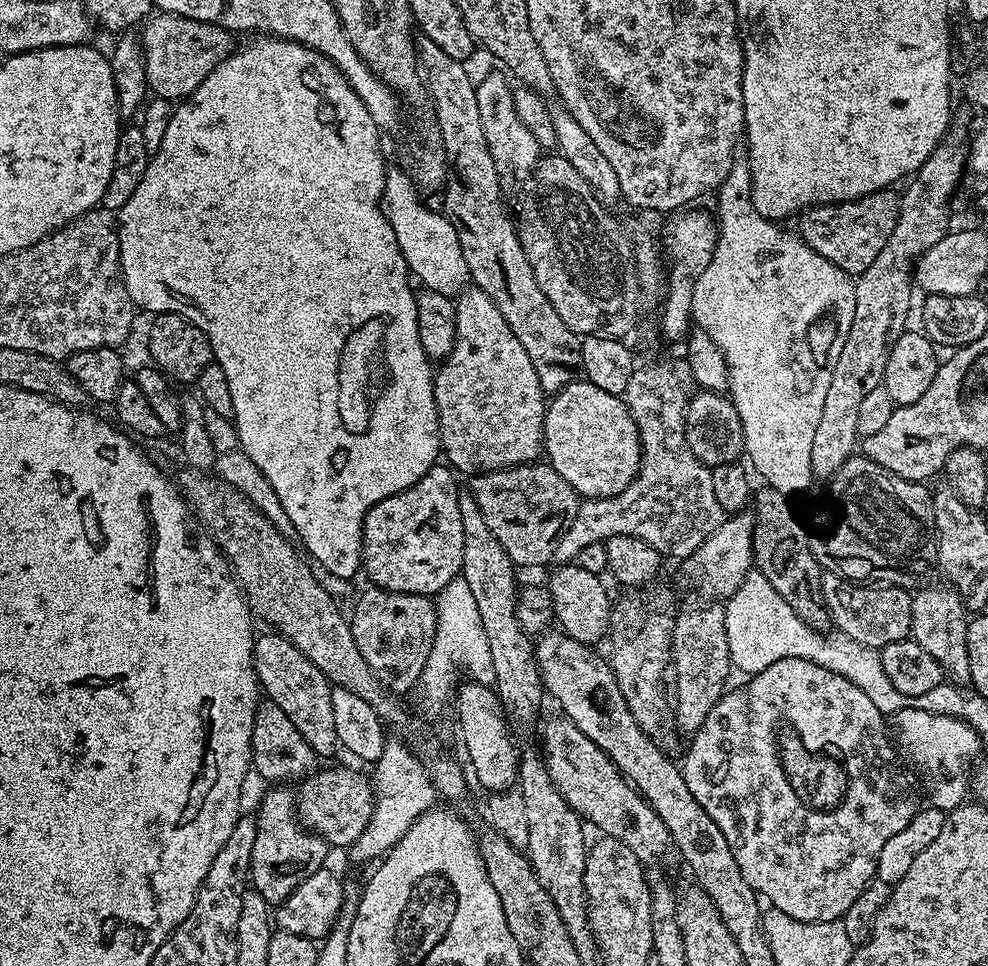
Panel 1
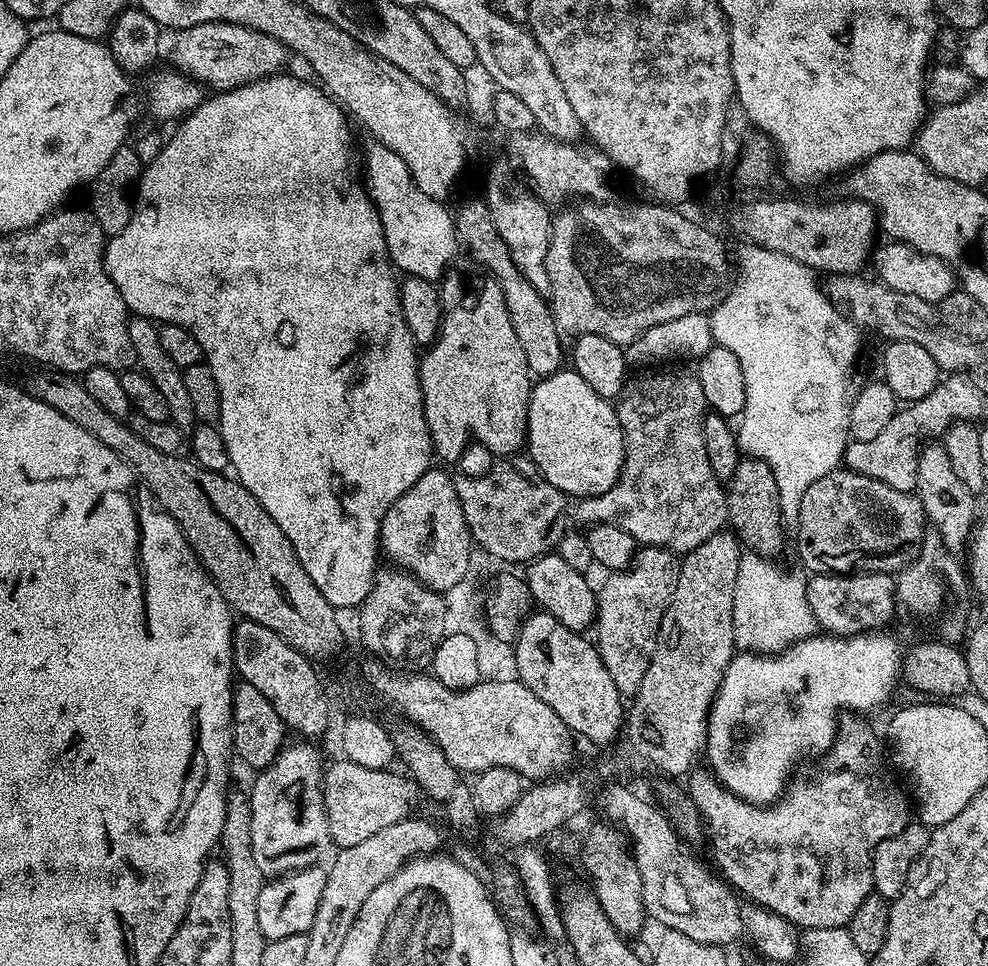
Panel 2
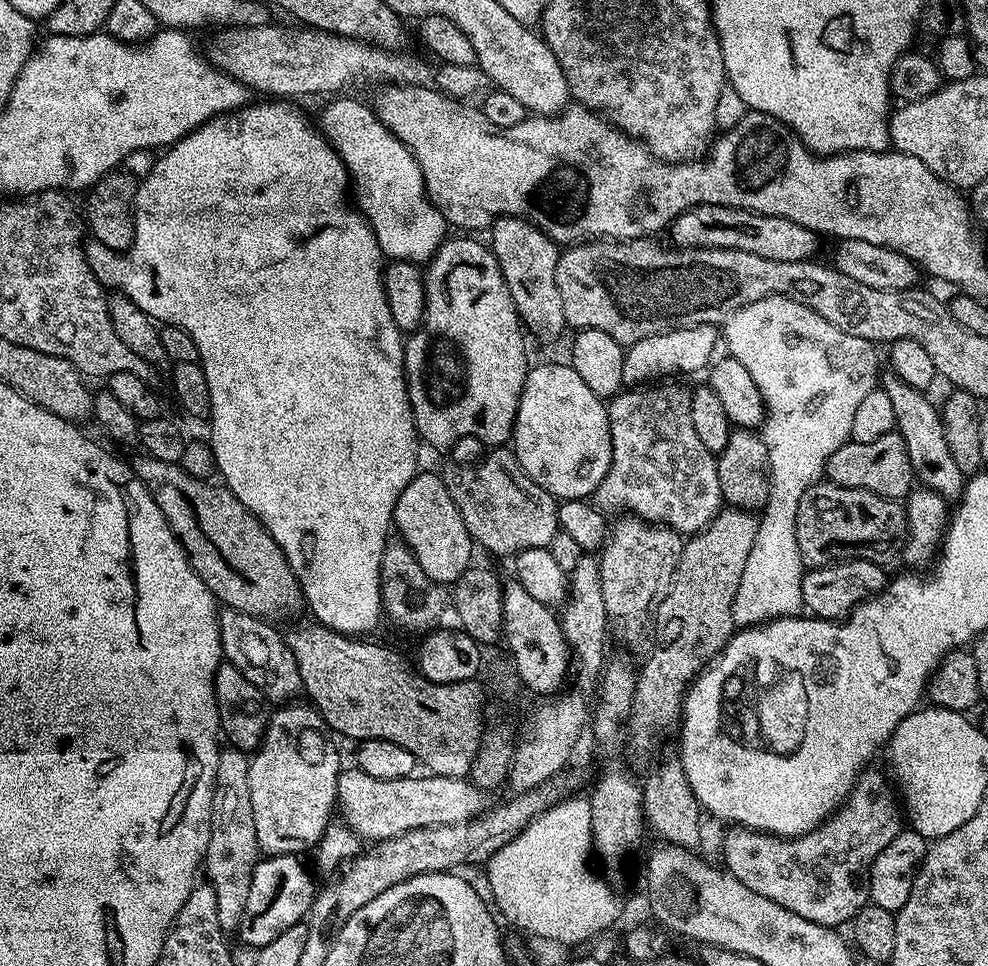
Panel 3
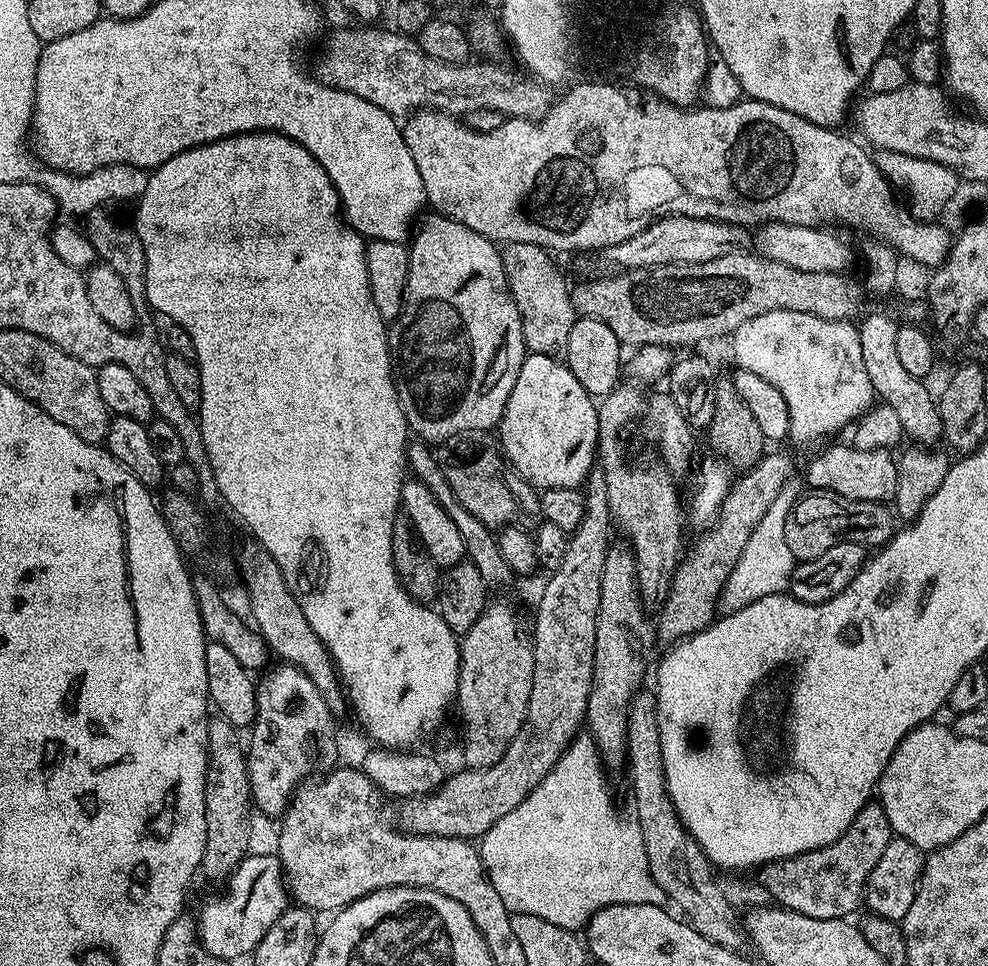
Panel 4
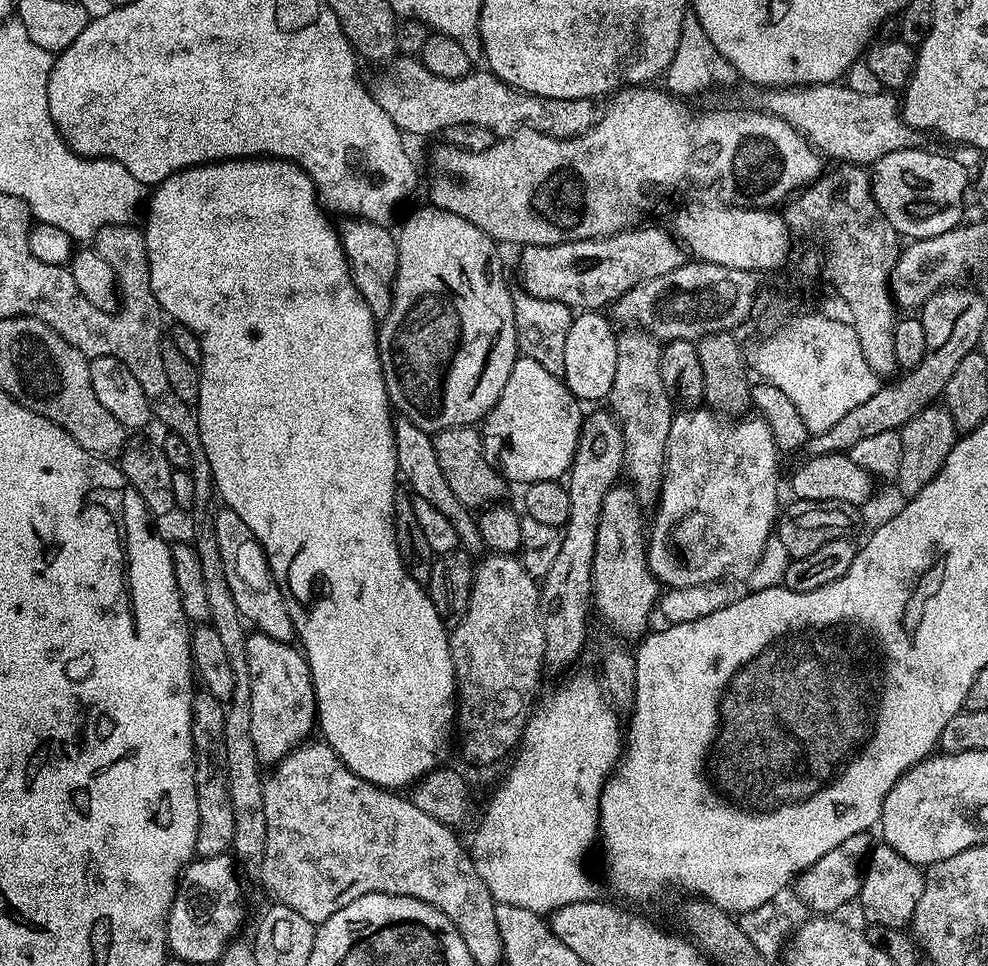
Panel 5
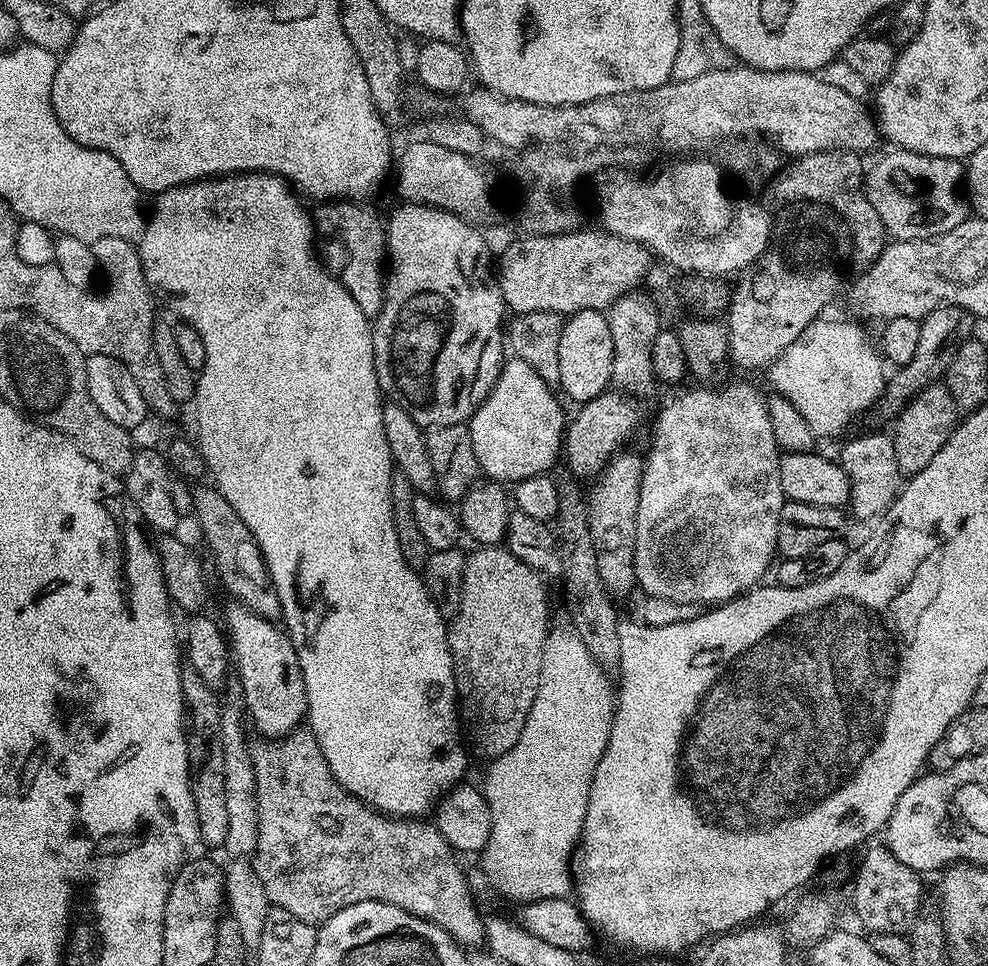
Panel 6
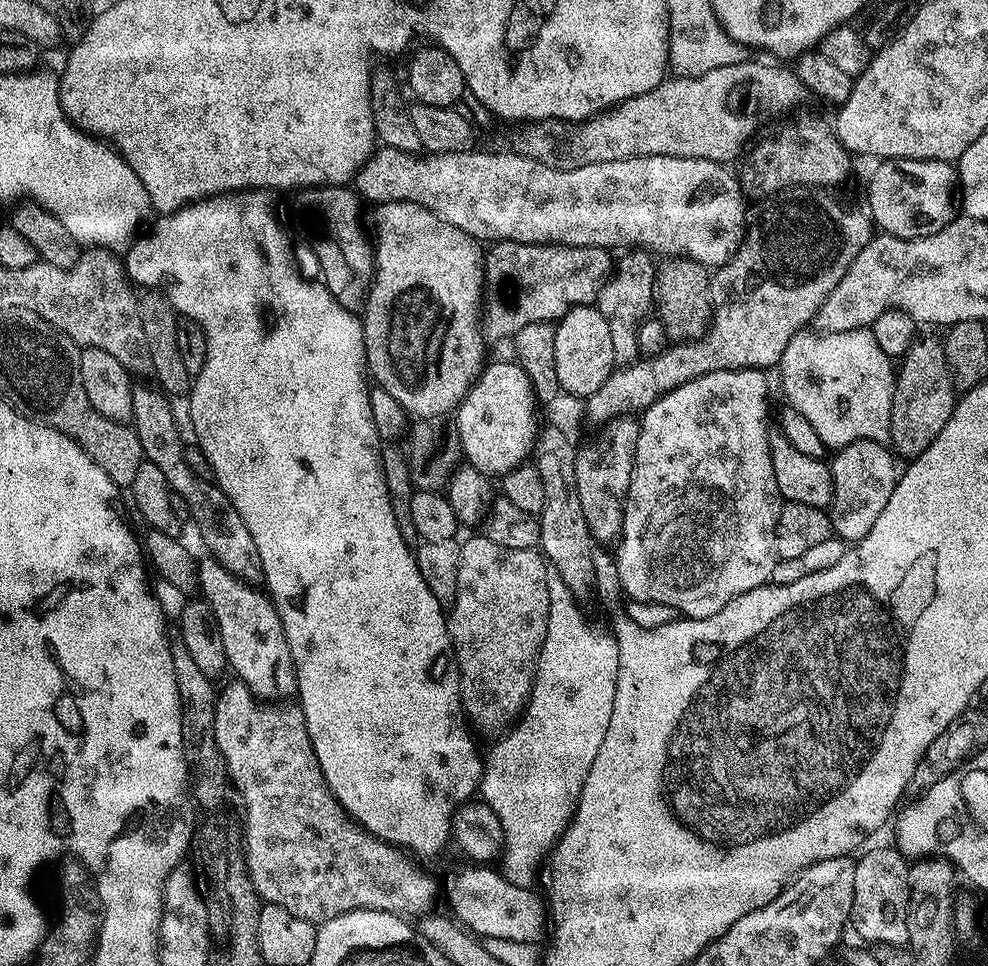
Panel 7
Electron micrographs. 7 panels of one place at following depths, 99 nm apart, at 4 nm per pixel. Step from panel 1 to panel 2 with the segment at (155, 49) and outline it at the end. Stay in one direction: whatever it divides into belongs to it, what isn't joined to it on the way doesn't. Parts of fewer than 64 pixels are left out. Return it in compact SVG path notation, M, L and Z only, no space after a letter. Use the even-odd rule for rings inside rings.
M206 22L177 31L172 44L172 60L175 71L183 72L197 84L208 90L228 92L243 84L277 75L290 59L290 53L282 42L270 38L253 28L241 24Z

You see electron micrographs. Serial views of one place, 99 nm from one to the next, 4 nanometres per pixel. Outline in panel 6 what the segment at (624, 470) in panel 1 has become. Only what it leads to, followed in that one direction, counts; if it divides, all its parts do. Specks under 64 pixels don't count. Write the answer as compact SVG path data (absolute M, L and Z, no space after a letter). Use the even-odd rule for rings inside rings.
M505 359L498 382L466 424L480 471L489 481L515 485L518 480L547 473L556 455L561 455L566 415L552 392L553 385L542 382L526 362Z

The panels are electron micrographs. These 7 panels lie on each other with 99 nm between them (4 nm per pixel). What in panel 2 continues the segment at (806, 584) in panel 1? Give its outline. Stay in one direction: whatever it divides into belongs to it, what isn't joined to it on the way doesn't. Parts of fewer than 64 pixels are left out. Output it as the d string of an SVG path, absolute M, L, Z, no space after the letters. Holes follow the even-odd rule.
M742 458L734 470L732 479L727 481L728 519L731 527L753 553L769 558L784 548L785 521L780 513L778 482L774 482L774 470L764 460Z

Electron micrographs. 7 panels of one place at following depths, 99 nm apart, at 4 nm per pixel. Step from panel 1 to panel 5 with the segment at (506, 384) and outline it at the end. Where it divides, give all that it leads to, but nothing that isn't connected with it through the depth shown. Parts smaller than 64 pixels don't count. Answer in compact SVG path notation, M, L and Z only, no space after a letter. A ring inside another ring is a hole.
M435 206L416 208L396 236L398 274L390 314L379 325L380 365L388 402L423 432L476 426L498 402L518 358L512 288L504 277L501 249L474 222Z

